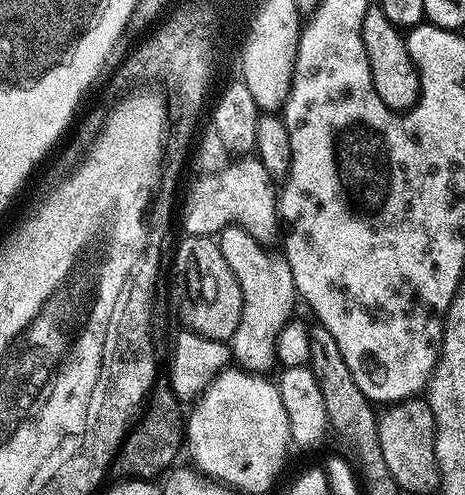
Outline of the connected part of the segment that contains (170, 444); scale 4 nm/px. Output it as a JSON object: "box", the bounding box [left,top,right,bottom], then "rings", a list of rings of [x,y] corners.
{"box":[110,377,186,479],"rings":[[[159,377],[151,389],[141,418],[114,457],[110,471],[113,479],[155,479],[162,470],[167,471],[176,462],[174,460],[186,440],[186,414],[181,407],[182,402],[171,390],[169,379]]]}

